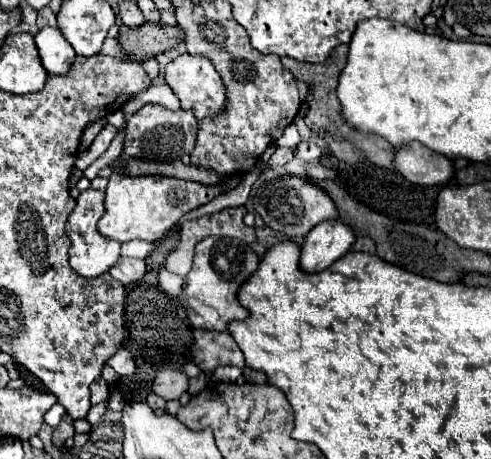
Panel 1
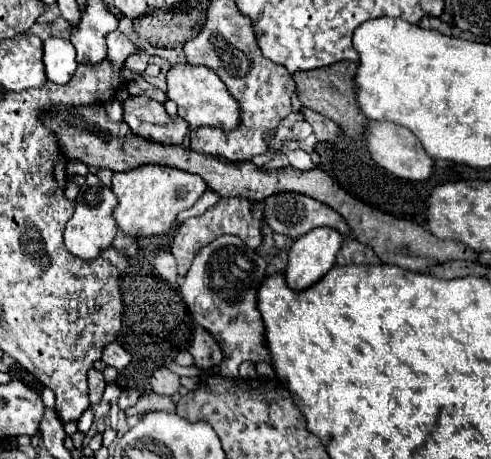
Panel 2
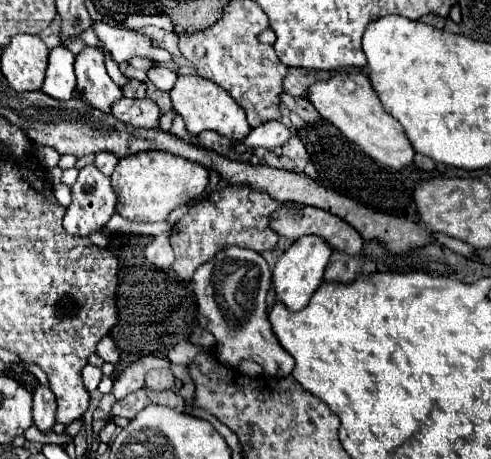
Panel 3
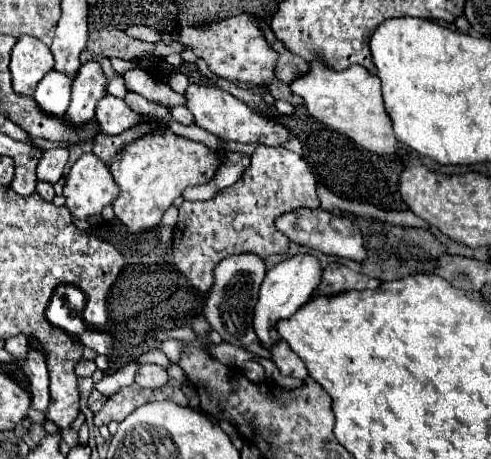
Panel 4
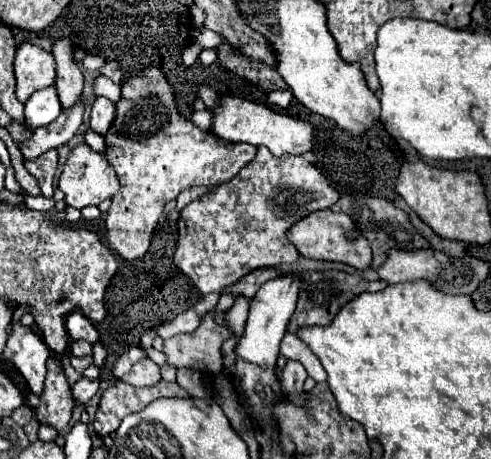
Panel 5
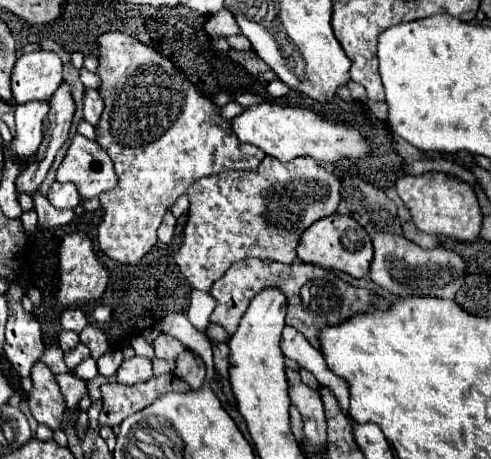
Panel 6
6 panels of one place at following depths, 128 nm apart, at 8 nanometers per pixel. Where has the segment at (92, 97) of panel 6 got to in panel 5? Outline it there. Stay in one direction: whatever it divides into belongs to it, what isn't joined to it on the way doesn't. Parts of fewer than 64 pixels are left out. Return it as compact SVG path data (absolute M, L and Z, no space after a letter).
M104 96L94 100L92 114L90 114L90 128L102 136L108 134L110 126L116 120L116 104Z

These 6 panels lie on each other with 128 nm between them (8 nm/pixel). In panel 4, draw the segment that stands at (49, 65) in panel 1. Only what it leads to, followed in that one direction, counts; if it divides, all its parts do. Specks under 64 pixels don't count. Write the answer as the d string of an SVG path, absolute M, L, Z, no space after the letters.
M52 70L40 80L34 100L44 112L62 116L70 104L70 88L72 88L70 76L66 76L64 72Z

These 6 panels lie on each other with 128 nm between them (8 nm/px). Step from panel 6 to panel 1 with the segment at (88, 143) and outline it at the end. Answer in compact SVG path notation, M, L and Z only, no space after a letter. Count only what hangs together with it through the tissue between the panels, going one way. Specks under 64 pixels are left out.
M84 190L76 198L76 206L66 220L66 236L70 238L70 266L84 278L98 278L106 274L120 260L120 242L100 236L96 222L104 214L104 192Z

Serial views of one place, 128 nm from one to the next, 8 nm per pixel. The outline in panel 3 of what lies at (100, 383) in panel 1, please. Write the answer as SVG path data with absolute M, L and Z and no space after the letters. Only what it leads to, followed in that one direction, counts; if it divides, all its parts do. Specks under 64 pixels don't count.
M88 364L88 366L82 370L82 378L84 378L84 386L86 386L86 390L88 390L88 392L94 392L94 390L98 388L100 380L102 380L102 370L96 368L96 366L90 366L90 364Z

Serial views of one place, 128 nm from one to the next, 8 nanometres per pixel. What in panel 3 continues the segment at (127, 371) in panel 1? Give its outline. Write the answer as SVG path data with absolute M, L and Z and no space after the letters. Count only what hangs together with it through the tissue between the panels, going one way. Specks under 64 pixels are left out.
M104 336L100 340L100 344L96 346L96 354L104 362L110 362L110 364L118 364L118 360L120 360L120 352L118 352L118 348L116 348L116 344L114 344L114 340L110 336Z

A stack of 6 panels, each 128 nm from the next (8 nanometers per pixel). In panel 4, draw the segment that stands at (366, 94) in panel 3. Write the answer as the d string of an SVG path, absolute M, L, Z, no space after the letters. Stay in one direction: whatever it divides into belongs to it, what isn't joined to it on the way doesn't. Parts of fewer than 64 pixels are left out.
M318 60L310 64L308 76L300 76L290 84L292 92L304 98L308 112L326 124L328 128L346 134L358 146L374 152L374 154L396 154L400 150L396 134L392 130L392 120L384 108L380 94L380 78L370 74L364 66L350 66L342 72L330 70Z

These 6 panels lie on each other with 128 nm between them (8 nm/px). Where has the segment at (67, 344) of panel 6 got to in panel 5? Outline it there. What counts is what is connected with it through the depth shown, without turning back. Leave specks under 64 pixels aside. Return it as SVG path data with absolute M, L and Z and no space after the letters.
M76 340L76 342L72 342L70 352L72 352L72 356L92 356L92 344L88 344L84 340Z

